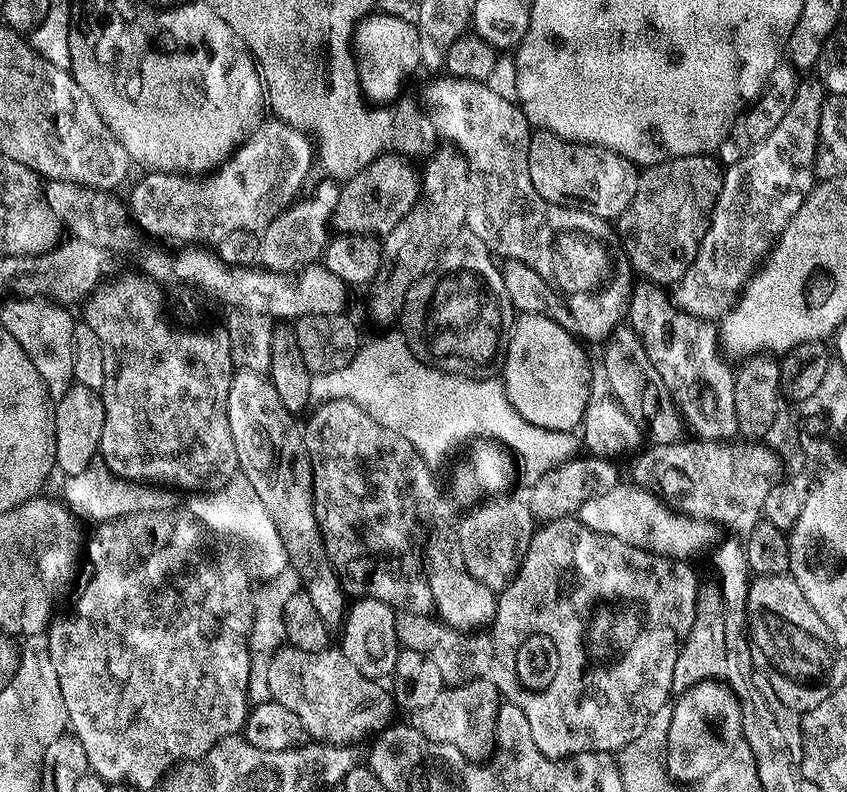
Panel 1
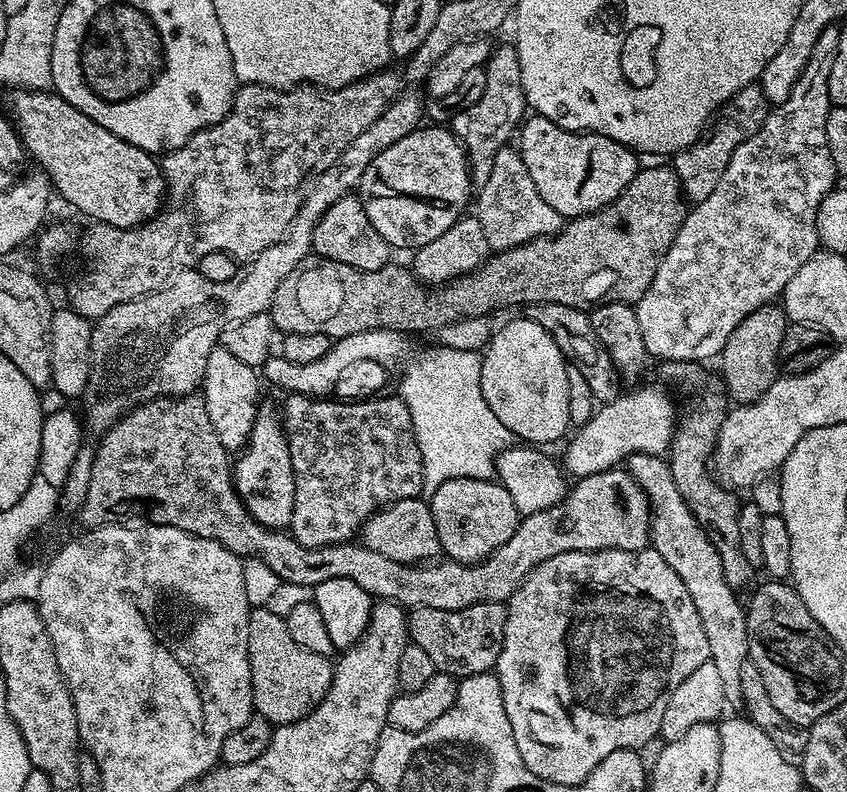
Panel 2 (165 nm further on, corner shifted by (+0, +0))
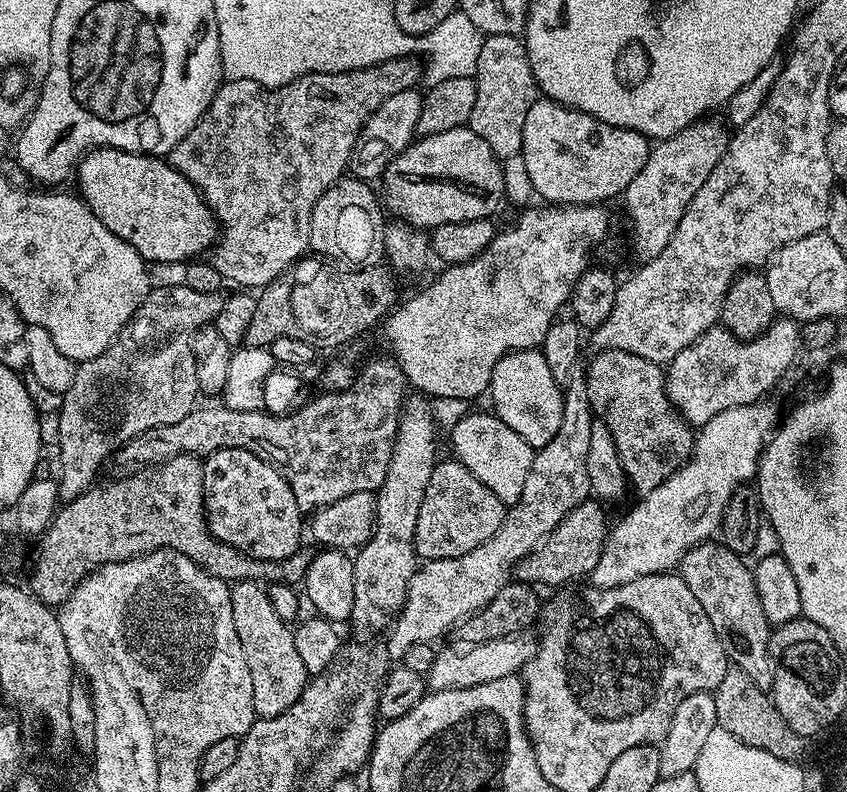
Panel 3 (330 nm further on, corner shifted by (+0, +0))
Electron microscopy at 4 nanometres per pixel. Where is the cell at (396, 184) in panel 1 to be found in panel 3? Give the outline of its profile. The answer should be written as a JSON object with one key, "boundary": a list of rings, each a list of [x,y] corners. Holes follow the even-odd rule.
{"boundary":[[[467,126],[413,139],[408,148],[402,150],[402,154],[394,157],[384,169],[383,184],[382,200],[387,211],[392,211],[397,221],[421,230],[431,230],[450,222],[489,219],[493,215],[491,212],[506,200],[500,157],[494,154],[494,150],[490,150],[490,142],[486,142],[486,138],[478,138],[478,134],[474,134],[474,130]]]}

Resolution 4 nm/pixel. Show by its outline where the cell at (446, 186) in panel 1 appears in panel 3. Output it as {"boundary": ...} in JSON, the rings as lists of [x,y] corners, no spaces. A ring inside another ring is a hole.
{"boundary":[[[484,36],[484,45],[478,54],[475,74],[476,97],[474,110],[470,114],[467,127],[490,142],[490,150],[501,161],[520,154],[522,146],[522,126],[526,126],[526,114],[538,98],[536,79],[528,61],[528,49],[520,36]]]}

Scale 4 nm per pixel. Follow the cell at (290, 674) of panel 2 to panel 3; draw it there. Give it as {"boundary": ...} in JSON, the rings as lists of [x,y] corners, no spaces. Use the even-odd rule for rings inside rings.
{"boundary":[[[238,580],[231,585],[232,609],[234,610],[234,630],[242,642],[242,654],[246,654],[246,666],[253,679],[254,710],[259,719],[277,717],[284,713],[298,700],[310,677],[302,663],[302,658],[294,646],[292,628],[275,613],[268,597],[265,585],[254,580]]]}

